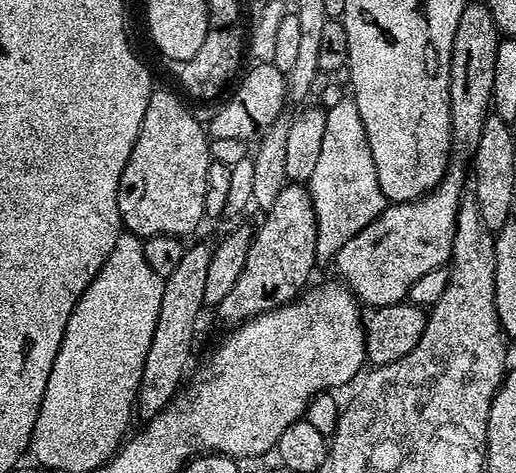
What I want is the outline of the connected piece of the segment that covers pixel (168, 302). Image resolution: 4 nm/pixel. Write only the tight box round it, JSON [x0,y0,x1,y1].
[137,242,212,419]

